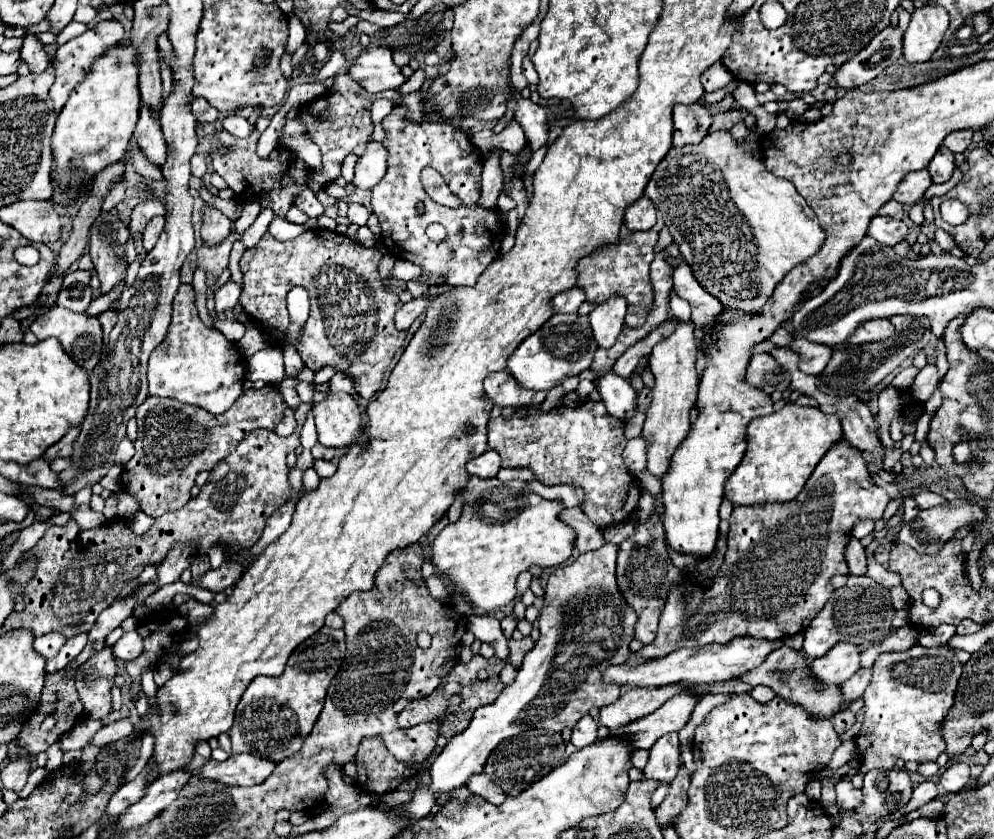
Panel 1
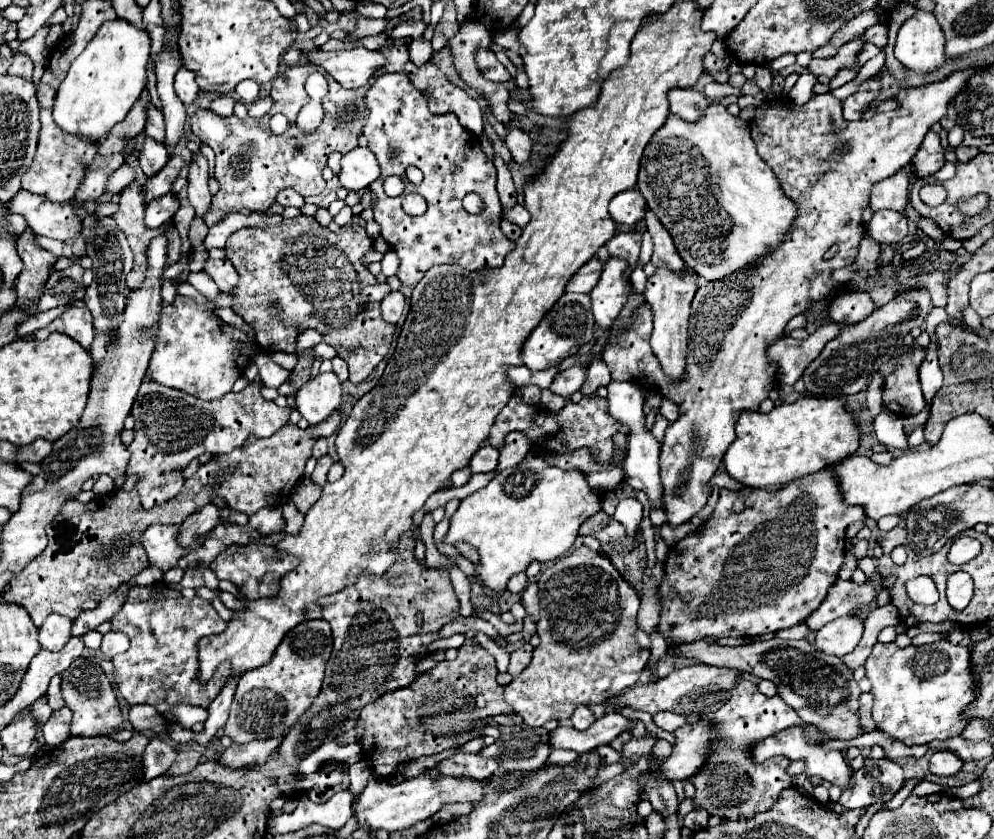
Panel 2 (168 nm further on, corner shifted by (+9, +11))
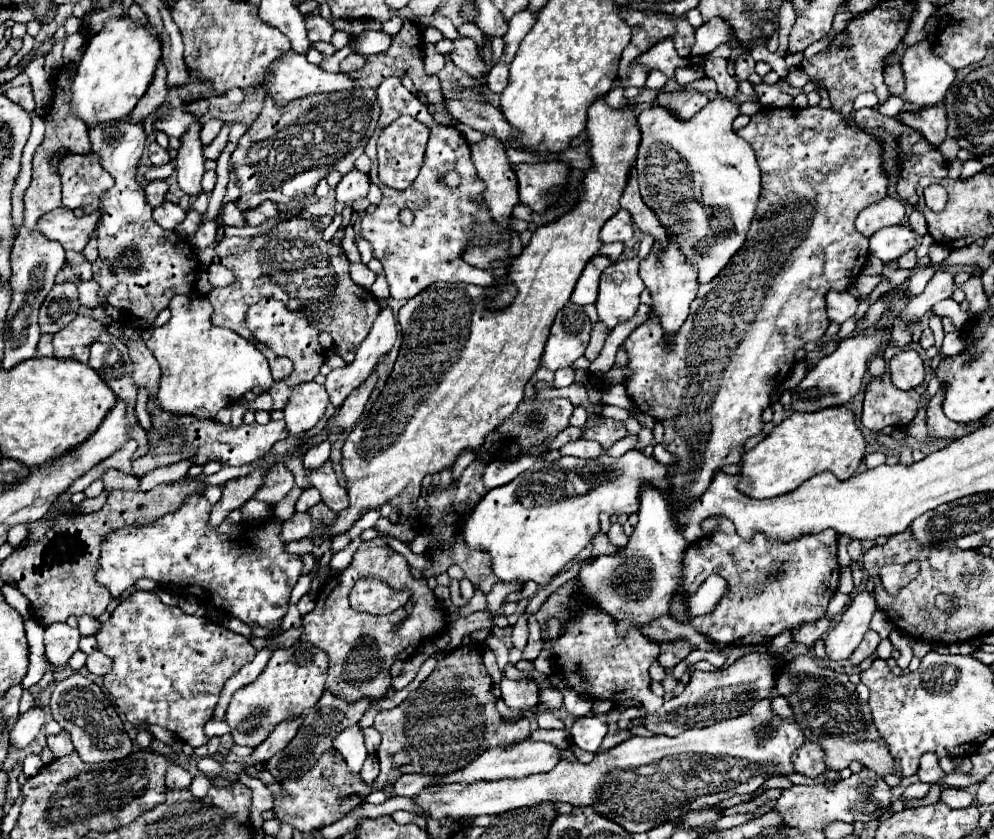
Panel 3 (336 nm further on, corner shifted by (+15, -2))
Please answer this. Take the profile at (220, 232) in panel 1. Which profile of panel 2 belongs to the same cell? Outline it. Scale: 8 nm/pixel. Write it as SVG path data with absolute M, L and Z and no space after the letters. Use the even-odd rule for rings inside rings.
M194 153L188 163L188 199L196 209L196 217L204 217L210 209L210 191L208 191L208 161L202 153Z

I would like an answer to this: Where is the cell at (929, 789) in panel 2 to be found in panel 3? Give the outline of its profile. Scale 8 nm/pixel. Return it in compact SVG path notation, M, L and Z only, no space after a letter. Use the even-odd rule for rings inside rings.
M944 788L940 800L948 804L950 808L968 808L974 802L974 796L968 790L958 790L958 788Z

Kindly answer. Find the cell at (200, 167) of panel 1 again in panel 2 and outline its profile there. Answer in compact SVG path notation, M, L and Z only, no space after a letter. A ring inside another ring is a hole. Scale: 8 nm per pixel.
M172 157L168 161L168 165L154 175L154 179L148 179L146 183L146 201L152 201L154 197L162 197L164 193L168 193L172 189L172 181L178 177L180 169L184 168L186 163L182 161L182 157Z

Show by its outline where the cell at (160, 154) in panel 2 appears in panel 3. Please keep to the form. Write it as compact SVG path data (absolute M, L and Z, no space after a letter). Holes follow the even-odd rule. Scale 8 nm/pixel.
M152 180L152 182L148 182L148 186L144 188L144 192L146 192L148 204L152 208L156 208L158 204L164 202L164 194L168 192L168 184L166 184L166 180Z

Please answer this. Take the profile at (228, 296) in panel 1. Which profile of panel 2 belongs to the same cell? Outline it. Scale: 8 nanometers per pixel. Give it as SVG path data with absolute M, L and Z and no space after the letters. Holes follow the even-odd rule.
M208 259L204 271L216 281L220 291L228 291L238 281L238 273L228 259Z

